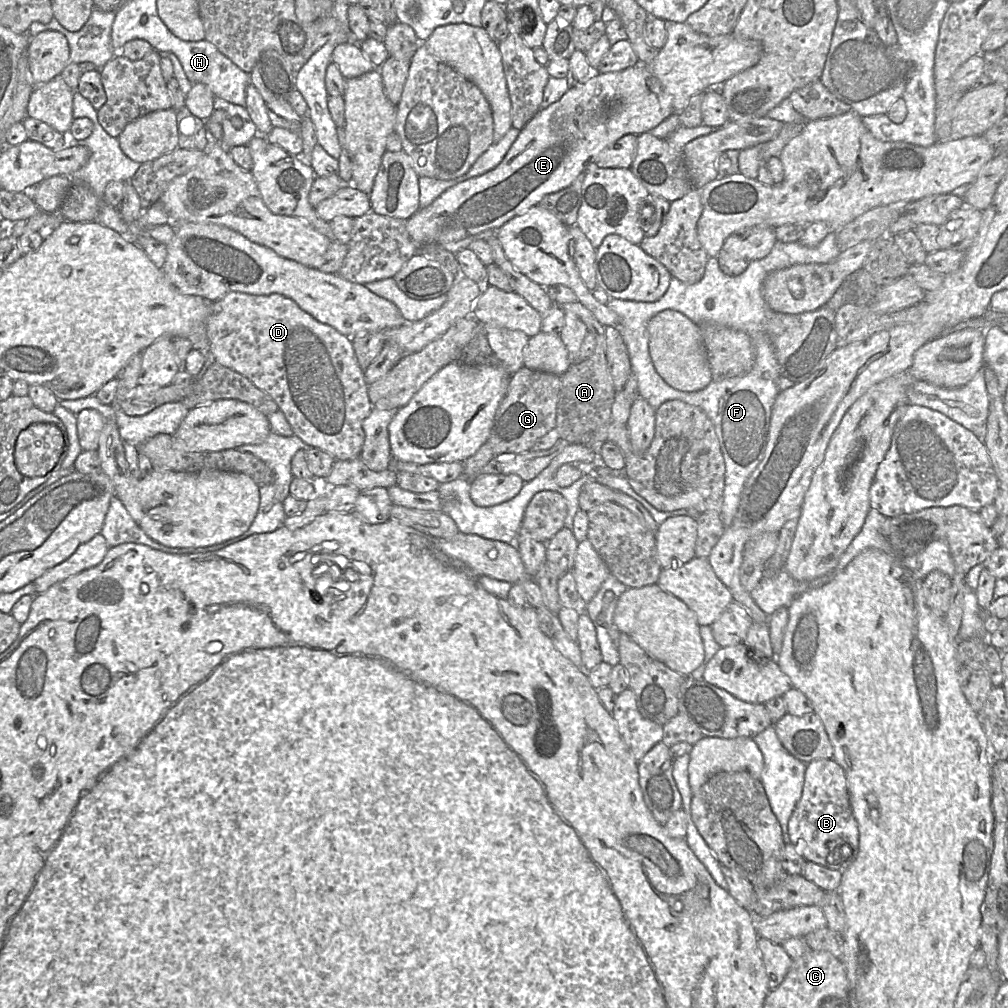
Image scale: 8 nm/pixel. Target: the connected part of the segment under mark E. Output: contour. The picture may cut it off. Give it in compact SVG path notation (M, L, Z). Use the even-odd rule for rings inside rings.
M638 62L619 72L593 72L584 84L570 88L559 101L540 110L521 130L498 166L449 188L429 206L420 208L407 219L406 229L416 245L416 253L424 244L446 244L485 231L497 231L512 218L537 206L544 196L569 187L589 165L596 164L598 156L604 150L620 138L628 134L639 136L647 133L674 112L672 97L648 65Z

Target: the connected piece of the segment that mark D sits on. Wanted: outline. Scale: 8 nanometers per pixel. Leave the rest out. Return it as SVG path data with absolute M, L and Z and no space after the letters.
M229 292L214 301L206 322L209 342L207 355L248 378L268 394L285 415L294 435L310 447L329 453L335 460L360 457L364 443L363 421L373 405L368 396L364 370L358 364L351 337L317 321L292 299L278 293L254 295Z

